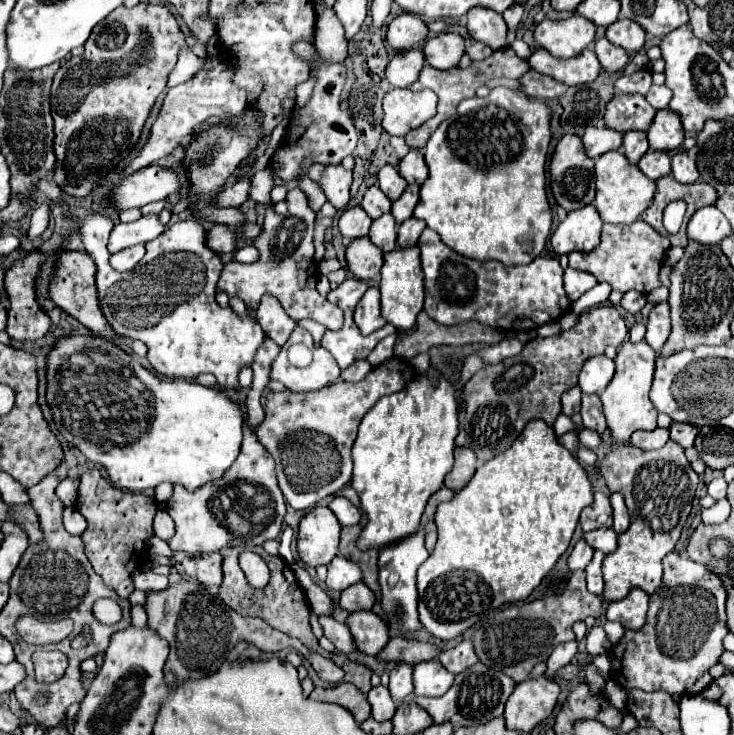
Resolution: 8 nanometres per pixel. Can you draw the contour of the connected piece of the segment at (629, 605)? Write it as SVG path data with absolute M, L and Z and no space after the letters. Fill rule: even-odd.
M634 588L624 600L610 602L610 606L606 610L606 620L616 620L624 628L640 630L640 626L646 624L648 600L650 600L650 596L644 590Z

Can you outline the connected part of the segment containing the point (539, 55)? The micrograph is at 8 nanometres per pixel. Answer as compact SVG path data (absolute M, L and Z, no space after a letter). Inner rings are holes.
M534 50L534 54L528 60L530 68L556 78L558 82L564 82L566 86L578 86L578 84L588 84L594 82L600 74L600 62L592 50L584 50L584 54L578 54L576 58L570 60L560 60L552 58L548 50Z

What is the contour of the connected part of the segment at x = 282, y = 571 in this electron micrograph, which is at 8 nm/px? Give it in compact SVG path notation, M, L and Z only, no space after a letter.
M228 546L228 548L222 548L220 554L222 554L222 574L224 574L224 580L222 580L222 586L220 586L220 598L224 600L224 604L228 604L232 610L236 610L238 614L242 616L258 616L262 618L266 624L270 624L272 628L278 628L280 632L288 634L288 636L294 636L298 638L304 646L308 646L310 650L314 652L320 652L320 654L326 654L320 644L318 644L318 638L314 638L310 634L310 622L308 622L308 616L310 616L310 608L306 604L306 596L304 596L304 590L298 586L296 578L294 578L294 572L284 564L284 560L280 556L270 556L268 552L264 552L262 546L252 546L250 548L252 552L260 554L270 572L272 572L272 578L270 578L270 584L264 588L264 590L254 590L250 588L250 584L246 584L246 576L244 572L240 570L238 566L238 554L244 552L242 546Z

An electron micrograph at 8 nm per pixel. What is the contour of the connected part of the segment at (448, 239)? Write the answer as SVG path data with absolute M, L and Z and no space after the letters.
M494 88L490 96L486 98L468 98L458 104L458 110L454 116L444 120L436 132L428 138L428 144L424 148L424 158L430 168L428 180L420 188L420 204L414 208L414 216L418 220L424 220L428 228L438 232L444 244L448 244L452 250L456 250L462 256L476 258L476 260L500 260L506 266L516 266L516 264L530 264L536 256L542 254L546 240L550 236L550 226L552 226L552 212L550 204L546 198L546 174L544 174L544 164L546 164L546 154L548 154L548 144L550 144L550 110L544 102L538 102L534 98L526 98L524 94L516 94L506 88Z

